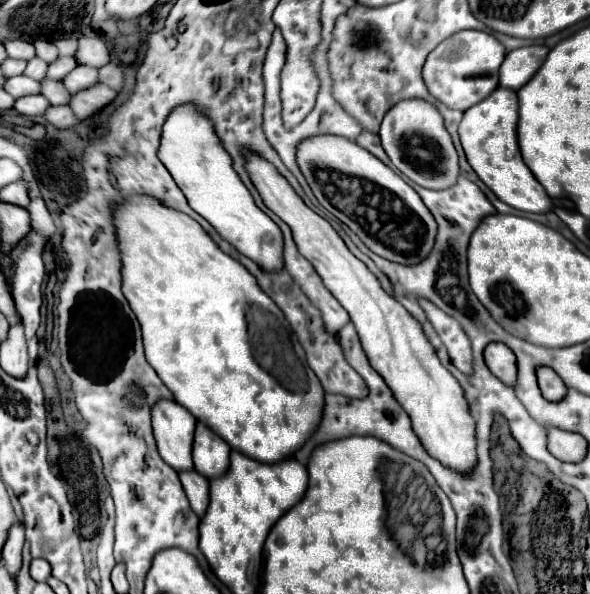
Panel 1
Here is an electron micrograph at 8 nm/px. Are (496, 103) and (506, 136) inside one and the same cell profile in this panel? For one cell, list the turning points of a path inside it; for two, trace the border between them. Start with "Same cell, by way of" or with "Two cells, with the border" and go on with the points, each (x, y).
Same cell, by way of (508, 133)

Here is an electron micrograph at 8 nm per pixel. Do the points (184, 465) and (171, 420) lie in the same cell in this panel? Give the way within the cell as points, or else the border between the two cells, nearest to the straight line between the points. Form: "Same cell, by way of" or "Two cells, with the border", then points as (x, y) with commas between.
Same cell, by way of (175, 442)

